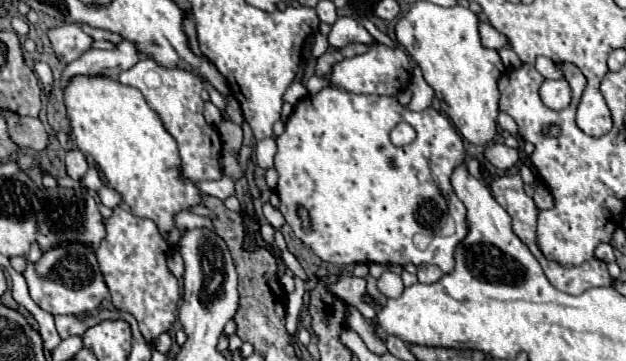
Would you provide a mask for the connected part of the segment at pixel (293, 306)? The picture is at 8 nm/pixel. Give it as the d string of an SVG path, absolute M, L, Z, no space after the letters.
M293 276L295 280L295 290L293 294L289 294L287 298L287 334L289 340L293 340L295 332L297 332L297 324L299 324L299 312L303 306L303 294L305 294L305 282L299 276Z

